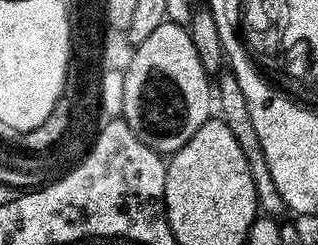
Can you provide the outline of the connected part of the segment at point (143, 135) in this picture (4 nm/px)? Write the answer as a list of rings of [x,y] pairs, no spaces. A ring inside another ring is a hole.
[[[164,22],[161,26],[157,26],[157,30],[153,30],[151,34],[149,34],[149,38],[145,38],[145,41],[141,42],[139,45],[134,47],[134,52],[131,56],[131,60],[128,66],[124,67],[124,86],[123,86],[123,113],[122,119],[123,122],[127,125],[127,128],[130,129],[132,133],[135,134],[136,137],[143,144],[149,146],[155,152],[158,152],[163,156],[171,156],[179,149],[183,148],[184,145],[191,140],[193,134],[202,126],[203,123],[208,121],[213,114],[213,84],[212,81],[208,80],[207,76],[209,76],[208,69],[205,68],[204,64],[201,62],[200,55],[197,54],[196,46],[191,40],[191,33],[188,31],[184,25],[181,24],[172,24],[170,22]]]

